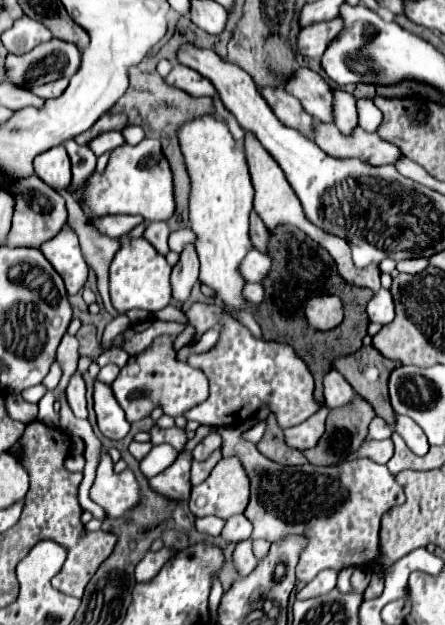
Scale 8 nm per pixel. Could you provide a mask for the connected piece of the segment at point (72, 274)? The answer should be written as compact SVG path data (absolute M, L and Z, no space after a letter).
M64 225L62 231L54 239L46 241L40 247L40 251L64 279L66 293L76 295L84 287L86 277L88 277L76 233L68 225Z

